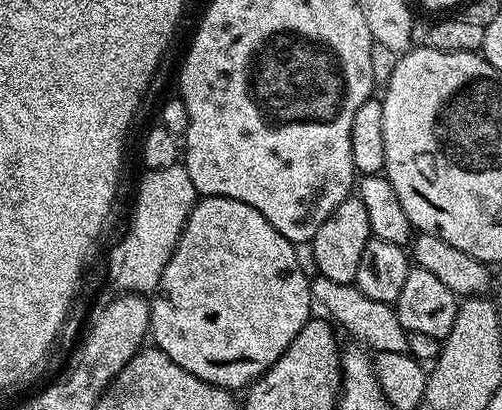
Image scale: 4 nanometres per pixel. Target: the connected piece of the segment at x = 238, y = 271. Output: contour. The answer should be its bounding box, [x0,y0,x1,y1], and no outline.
[149,196,311,390]

